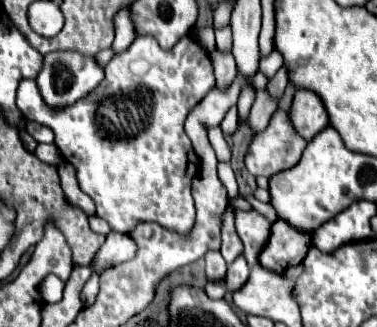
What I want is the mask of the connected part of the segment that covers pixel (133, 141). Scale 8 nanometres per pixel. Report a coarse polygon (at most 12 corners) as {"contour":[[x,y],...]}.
{"contour":[[139,35],[85,99],[23,79],[113,231],[189,233],[199,171],[183,125],[213,85],[191,35]]}

